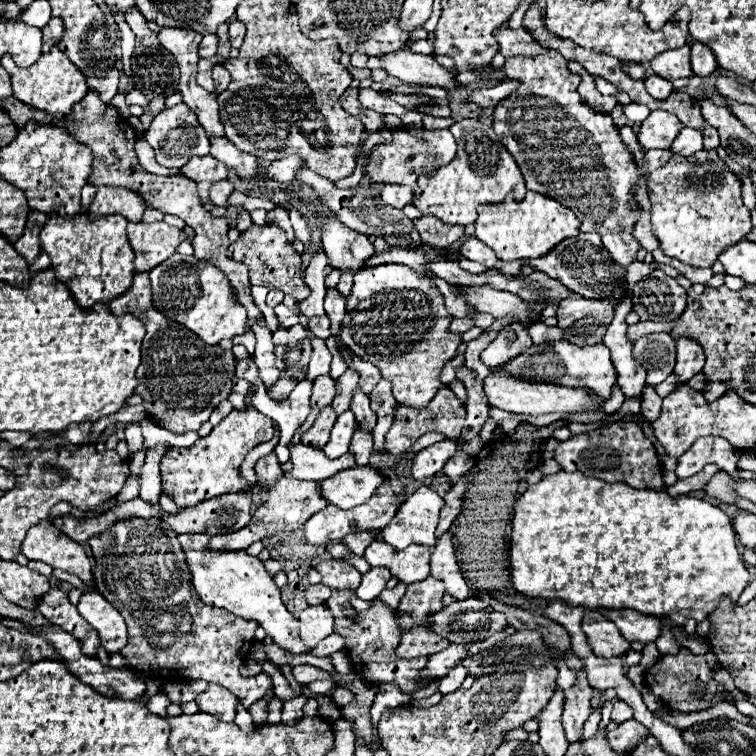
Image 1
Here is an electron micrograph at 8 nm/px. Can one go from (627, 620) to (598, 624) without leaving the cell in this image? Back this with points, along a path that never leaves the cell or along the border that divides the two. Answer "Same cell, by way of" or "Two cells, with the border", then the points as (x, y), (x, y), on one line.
Two cells, with the border (601, 610), (602, 615), (611, 619), (612, 623), (615, 623), (616, 627), (620, 630), (620, 633), (631, 642)

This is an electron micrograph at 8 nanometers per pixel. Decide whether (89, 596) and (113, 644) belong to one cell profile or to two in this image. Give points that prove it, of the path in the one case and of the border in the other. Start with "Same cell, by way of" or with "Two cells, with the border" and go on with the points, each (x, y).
Same cell, by way of (105, 615), (119, 624), (123, 640)

